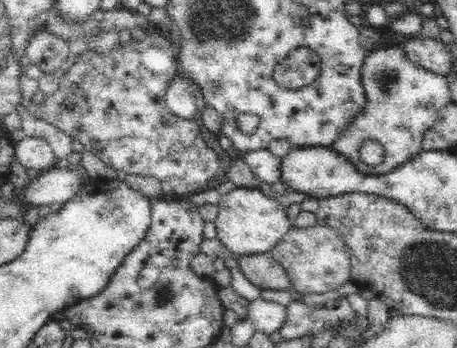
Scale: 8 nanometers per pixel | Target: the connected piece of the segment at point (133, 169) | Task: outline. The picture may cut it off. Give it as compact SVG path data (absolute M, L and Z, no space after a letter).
M152 31L135 42L124 36L109 53L98 55L86 50L65 68L60 88L54 94L44 95L42 104L34 104L32 115L58 127L60 131L79 140L86 151L96 155L108 167L121 175L138 174L160 180L164 194L198 193L218 174L220 156L202 139L200 122L180 118L167 107L165 92L177 75L177 57L166 33Z

